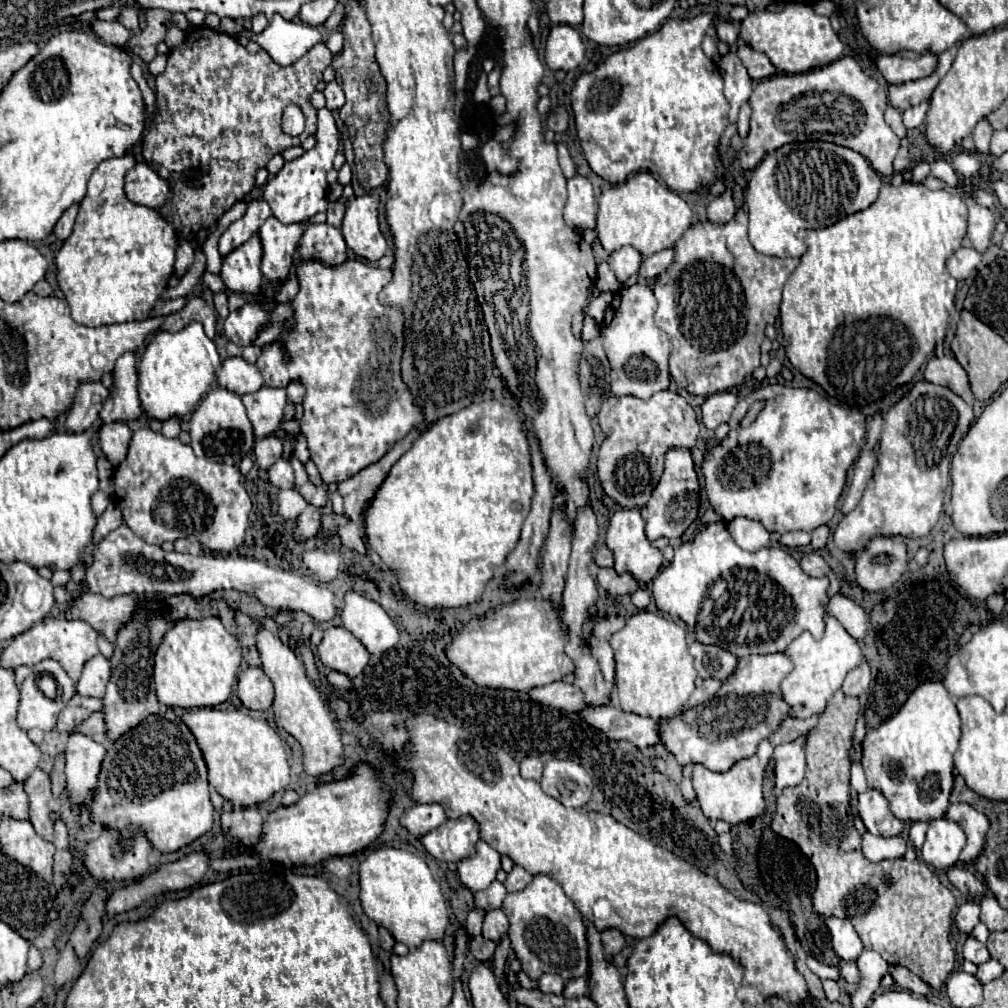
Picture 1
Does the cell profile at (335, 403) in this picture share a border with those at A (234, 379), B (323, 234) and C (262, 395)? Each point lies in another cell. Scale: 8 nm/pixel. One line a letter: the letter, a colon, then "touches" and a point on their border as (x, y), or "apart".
A: touches (260, 372)
B: touches (323, 264)
C: touches (274, 387)

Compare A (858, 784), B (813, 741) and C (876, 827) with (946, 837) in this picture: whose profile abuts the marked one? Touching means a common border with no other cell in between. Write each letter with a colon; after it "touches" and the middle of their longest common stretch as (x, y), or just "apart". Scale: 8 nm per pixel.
A: apart
B: touches (928, 864)
C: apart

